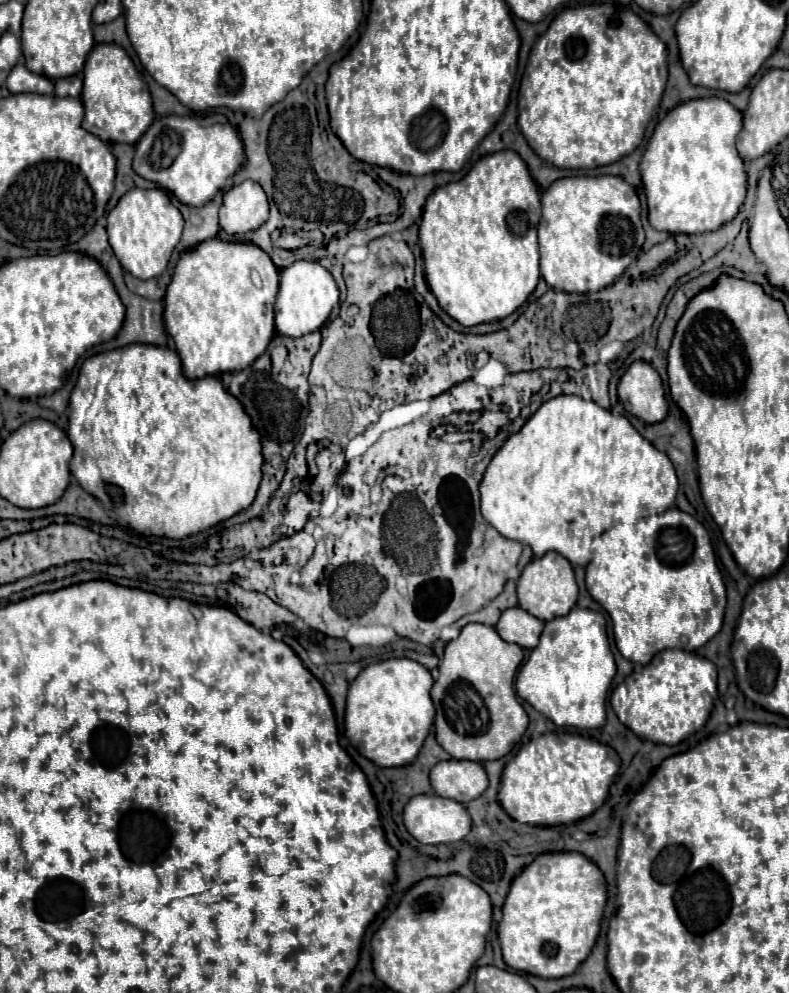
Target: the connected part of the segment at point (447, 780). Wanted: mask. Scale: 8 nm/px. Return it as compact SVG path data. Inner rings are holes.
M448 759L432 767L430 783L440 797L468 803L486 791L488 775L482 763L468 759Z

